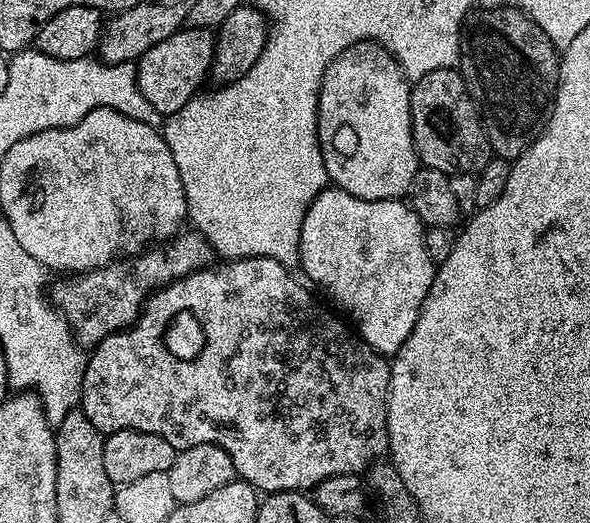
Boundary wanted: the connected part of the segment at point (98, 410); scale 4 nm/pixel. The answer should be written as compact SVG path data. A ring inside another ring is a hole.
M241 256L239 258L228 258L219 264L213 263L211 266L201 268L198 272L192 272L188 276L184 276L180 280L174 281L172 284L166 285L158 292L153 292L146 301L146 307L141 311L139 320L130 328L125 328L122 332L110 334L101 344L97 344L91 349L90 355L87 357L84 366L84 377L82 378L82 390L80 391L79 411L83 412L85 418L98 429L99 432L105 434L109 432L117 432L118 430L126 430L133 428L134 430L142 430L150 434L158 434L162 438L166 438L166 442L170 442L170 446L174 446L177 450L183 450L190 446L202 446L203 444L217 444L225 448L232 456L232 466L237 470L243 468L260 468L260 472L243 473L242 479L253 488L264 494L274 492L303 492L315 490L323 480L331 476L350 475L352 473L363 473L372 467L381 459L380 455L388 452L388 387L390 386L390 378L392 377L392 365L379 352L375 352L370 345L361 341L359 335L335 311L327 312L294 277L291 276L289 265L278 262L274 258L266 258L265 256Z

